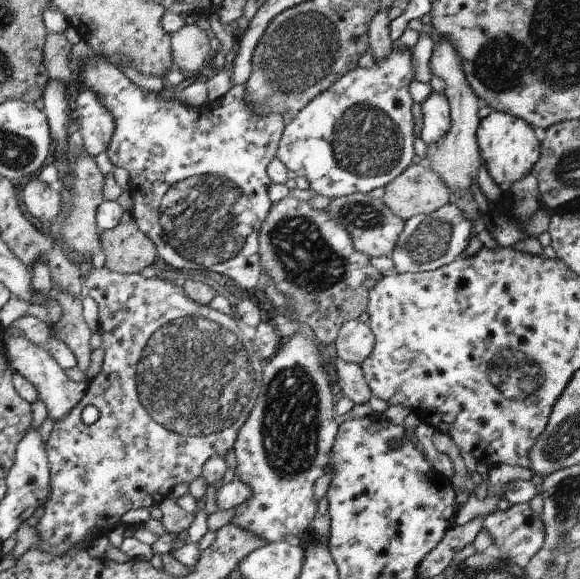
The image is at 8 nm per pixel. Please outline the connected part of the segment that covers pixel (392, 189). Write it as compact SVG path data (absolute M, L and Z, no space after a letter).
M422 162L408 167L399 178L394 179L386 187L382 201L395 215L407 221L416 215L434 213L434 211L452 201L452 193L446 187L446 183L440 179L440 175L435 173L432 167Z

